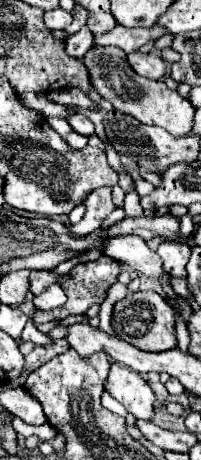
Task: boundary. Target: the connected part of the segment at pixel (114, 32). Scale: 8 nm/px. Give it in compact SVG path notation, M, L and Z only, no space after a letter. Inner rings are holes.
M114 26L112 30L94 36L94 44L96 46L118 46L122 48L126 54L140 50L148 40L158 40L160 36L164 36L166 30L156 26L156 28L124 28L124 26Z

